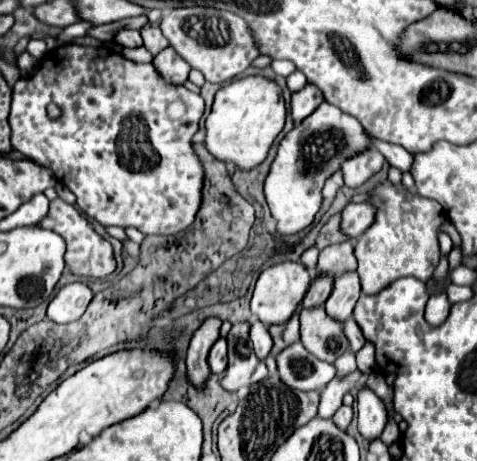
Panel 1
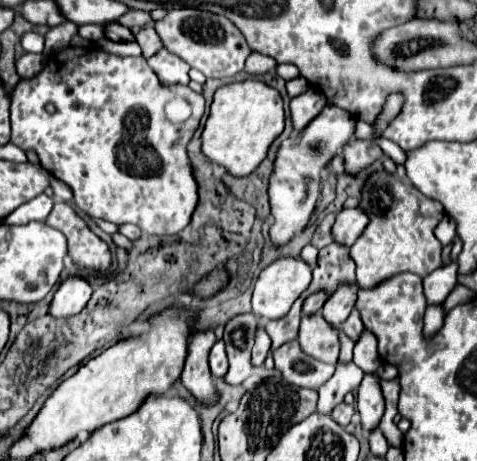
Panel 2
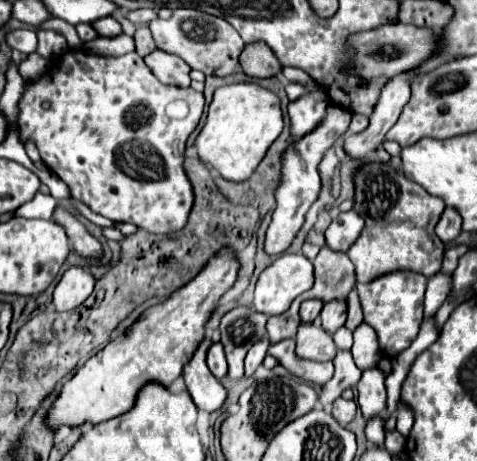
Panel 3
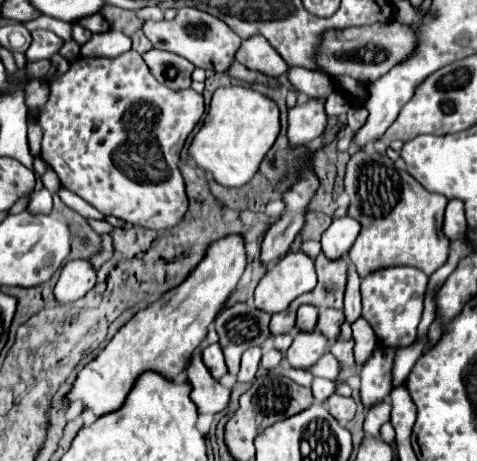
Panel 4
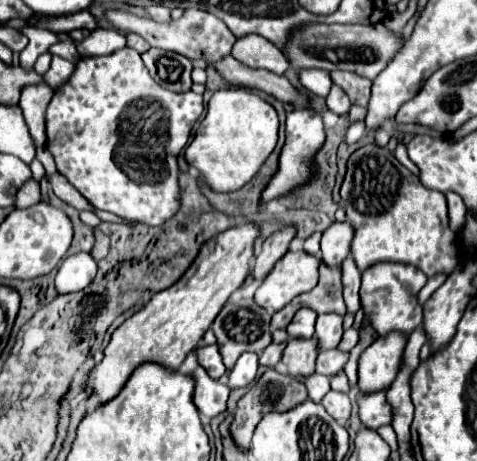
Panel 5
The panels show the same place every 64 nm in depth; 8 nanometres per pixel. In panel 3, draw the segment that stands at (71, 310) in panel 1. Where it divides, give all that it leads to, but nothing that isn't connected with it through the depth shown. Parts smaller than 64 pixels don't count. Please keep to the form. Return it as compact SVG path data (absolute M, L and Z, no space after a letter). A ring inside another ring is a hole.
M80 266L68 268L54 290L54 310L68 312L78 308L92 294L92 288L94 278L86 268Z

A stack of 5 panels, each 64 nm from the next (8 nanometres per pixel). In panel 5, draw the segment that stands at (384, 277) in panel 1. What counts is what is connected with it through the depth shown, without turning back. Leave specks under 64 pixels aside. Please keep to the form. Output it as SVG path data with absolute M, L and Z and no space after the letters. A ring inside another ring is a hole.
M368 144L358 148L348 160L348 172L340 190L344 198L346 216L356 228L356 236L352 240L352 258L360 272L378 264L378 262L402 262L420 268L426 276L434 276L438 272L450 274L458 264L458 246L456 234L448 226L448 208L446 196L442 192L432 192L424 188L408 168L404 168L388 148L378 148L376 144Z

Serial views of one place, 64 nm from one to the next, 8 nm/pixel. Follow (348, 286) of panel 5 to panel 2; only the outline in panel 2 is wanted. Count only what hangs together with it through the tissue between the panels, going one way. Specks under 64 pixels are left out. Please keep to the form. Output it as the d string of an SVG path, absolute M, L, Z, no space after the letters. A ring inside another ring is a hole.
M354 308L354 312L348 316L348 320L342 324L342 330L344 330L344 334L346 334L348 338L352 338L354 342L358 342L358 338L360 338L360 334L362 334L364 326L360 324L360 316L358 316L356 308Z

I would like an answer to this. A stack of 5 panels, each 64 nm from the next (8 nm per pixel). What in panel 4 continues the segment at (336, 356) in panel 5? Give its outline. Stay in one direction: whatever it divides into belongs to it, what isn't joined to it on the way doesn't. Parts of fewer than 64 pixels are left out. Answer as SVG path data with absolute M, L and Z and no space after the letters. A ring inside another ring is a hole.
M328 352L326 356L322 356L316 364L312 364L310 368L306 368L306 372L310 372L312 376L318 378L328 378L328 380L336 380L336 372L338 372L338 364L334 360L334 356Z

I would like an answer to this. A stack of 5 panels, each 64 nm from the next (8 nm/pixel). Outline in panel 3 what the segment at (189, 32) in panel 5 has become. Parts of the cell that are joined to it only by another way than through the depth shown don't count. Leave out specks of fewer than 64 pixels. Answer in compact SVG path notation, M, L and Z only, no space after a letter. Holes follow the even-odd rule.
M178 8L168 20L152 20L150 30L160 50L180 56L192 70L214 76L228 76L240 70L238 58L246 44L224 18L216 18L194 8Z

